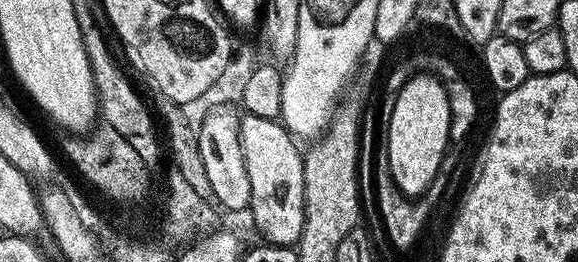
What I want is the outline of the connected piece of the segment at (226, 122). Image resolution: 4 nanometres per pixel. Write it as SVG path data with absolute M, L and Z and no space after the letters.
M225 105L208 109L198 130L202 165L205 166L206 187L212 190L211 198L225 211L240 211L250 201L250 173L246 173L246 161L240 144L240 120L235 106Z

